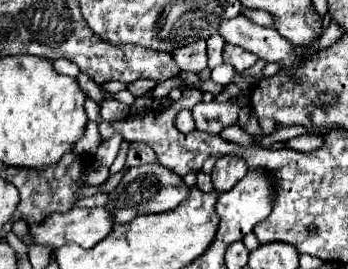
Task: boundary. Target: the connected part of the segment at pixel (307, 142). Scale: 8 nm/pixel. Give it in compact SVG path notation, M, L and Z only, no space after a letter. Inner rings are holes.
M302 135L302 137L296 137L296 139L290 139L288 141L288 147L294 149L294 151L304 151L304 153L310 153L310 151L316 151L324 145L324 137L320 135Z

